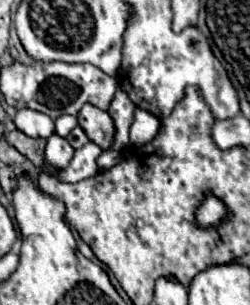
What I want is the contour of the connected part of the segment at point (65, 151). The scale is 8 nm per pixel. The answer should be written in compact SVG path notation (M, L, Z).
M52 133L48 139L48 145L46 145L46 161L52 167L66 167L66 163L70 163L72 155L74 155L72 145L64 137Z

